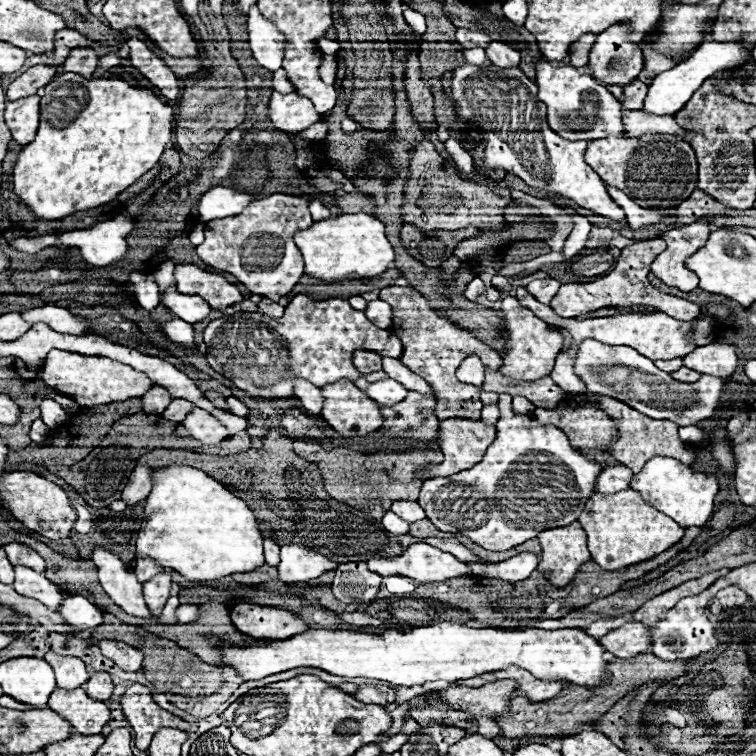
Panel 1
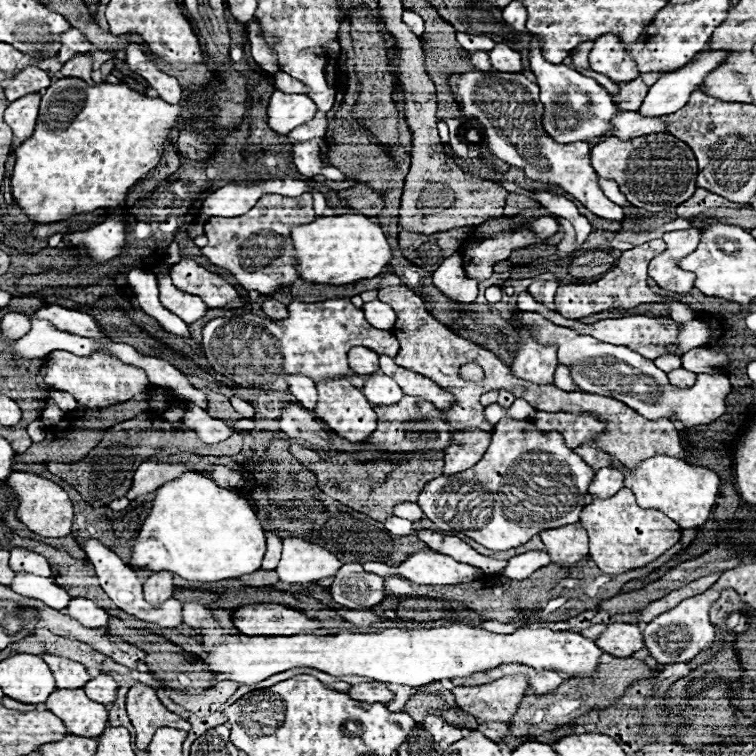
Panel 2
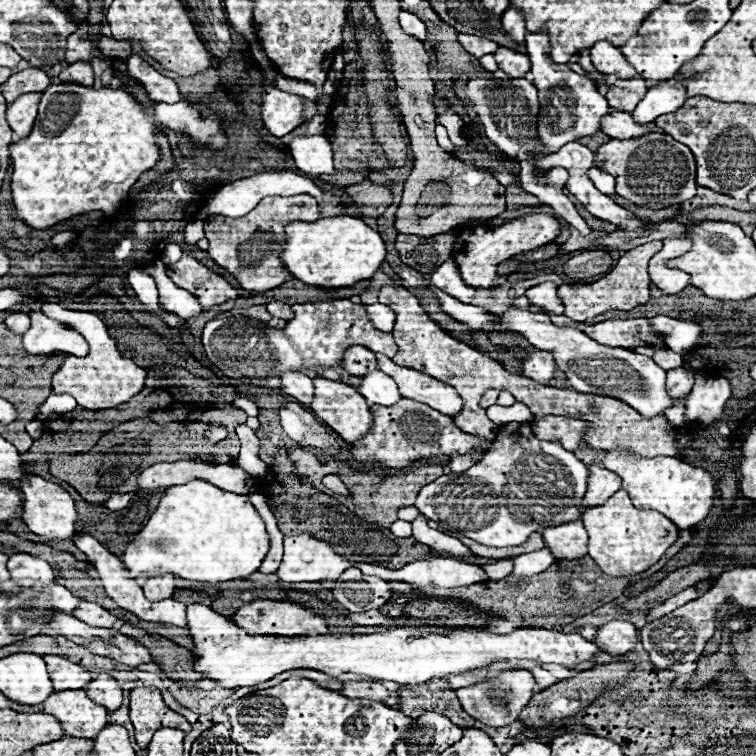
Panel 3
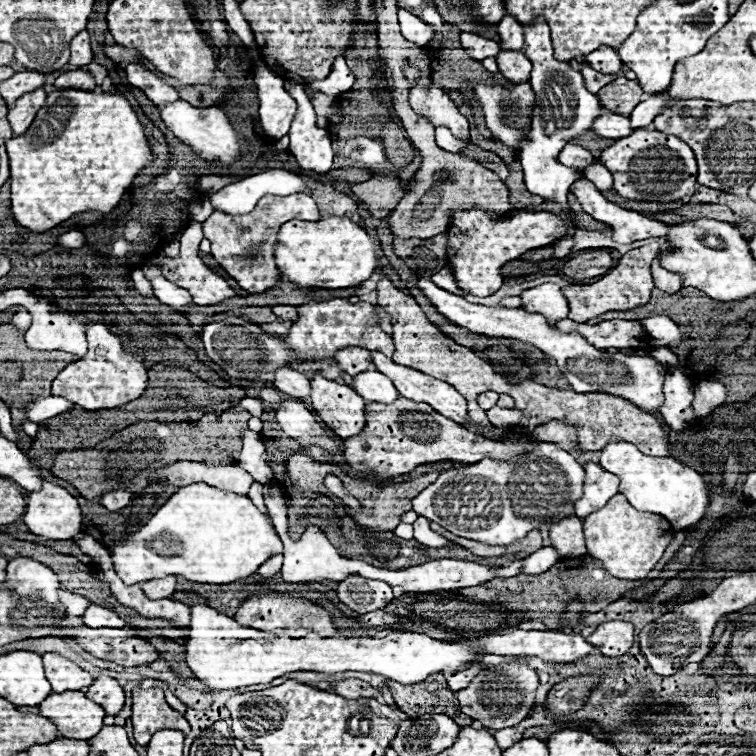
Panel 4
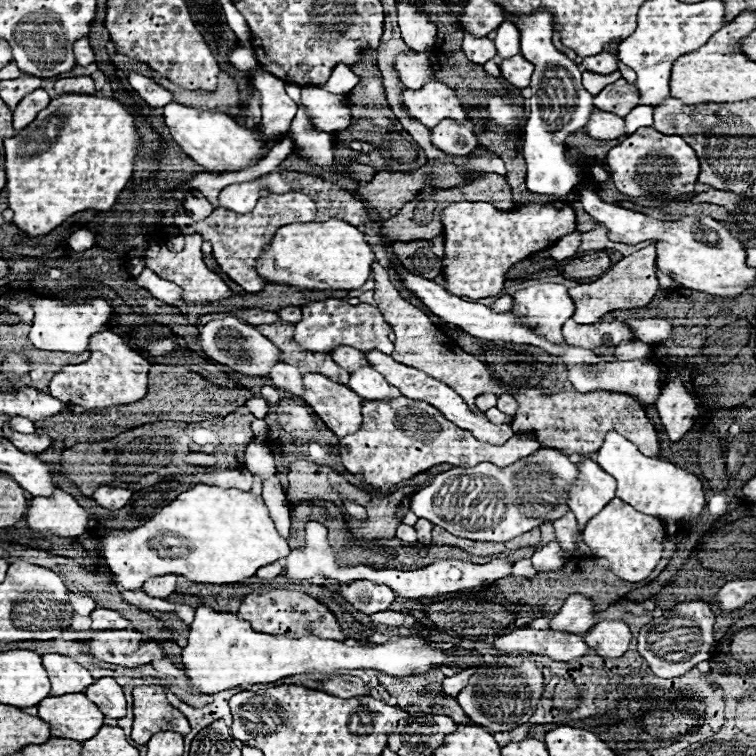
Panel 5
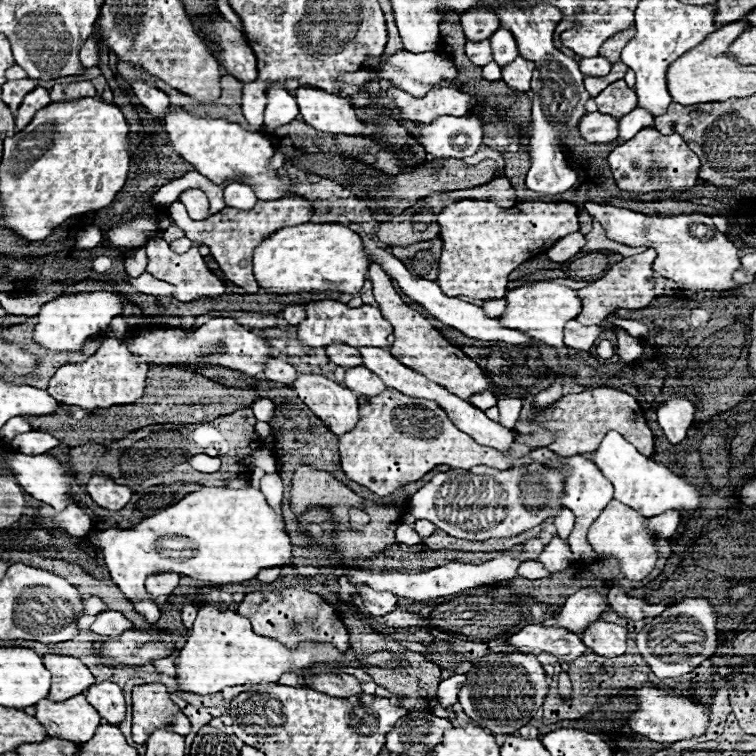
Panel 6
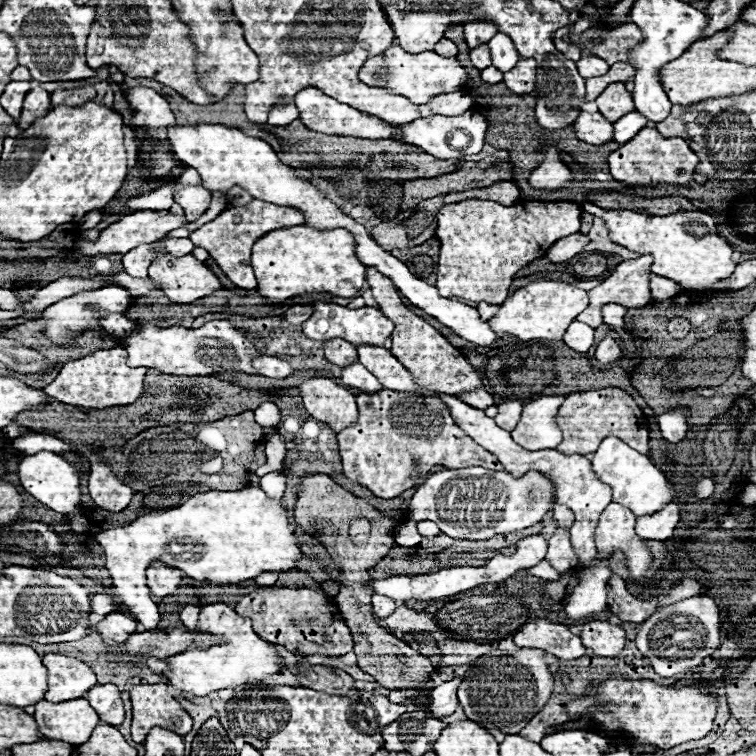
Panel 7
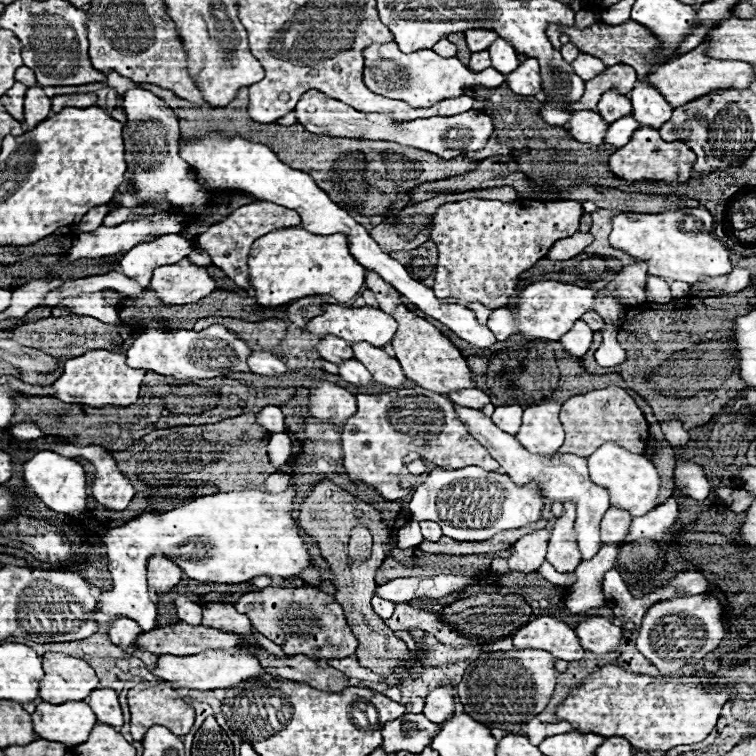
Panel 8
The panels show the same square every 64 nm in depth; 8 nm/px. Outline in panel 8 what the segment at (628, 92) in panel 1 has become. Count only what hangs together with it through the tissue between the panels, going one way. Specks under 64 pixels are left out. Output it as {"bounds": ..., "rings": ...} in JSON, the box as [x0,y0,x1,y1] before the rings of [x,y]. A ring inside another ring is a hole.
{"bounds":[598,90,632,124],"rings":[[[610,90],[598,102],[598,114],[602,114],[602,118],[612,124],[614,120],[620,120],[622,116],[630,116],[632,114],[632,104],[626,96]]]}

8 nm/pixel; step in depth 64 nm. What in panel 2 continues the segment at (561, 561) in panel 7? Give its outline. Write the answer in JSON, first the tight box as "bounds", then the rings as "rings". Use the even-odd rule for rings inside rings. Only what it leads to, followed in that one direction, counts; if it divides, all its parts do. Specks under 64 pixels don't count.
{"bounds":[502,552,550,580],"rings":[[[530,552],[514,556],[514,560],[508,562],[502,576],[510,580],[526,580],[530,578],[538,568],[544,568],[550,564],[550,556],[546,552]]]}

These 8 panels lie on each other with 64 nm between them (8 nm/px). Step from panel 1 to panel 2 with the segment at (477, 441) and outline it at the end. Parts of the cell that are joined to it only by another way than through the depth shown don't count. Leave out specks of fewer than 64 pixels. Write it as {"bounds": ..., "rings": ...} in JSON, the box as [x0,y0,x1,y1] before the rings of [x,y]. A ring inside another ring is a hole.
{"bounds":[444,430,490,476],"rings":[[[458,430],[458,432],[454,432],[452,444],[444,450],[444,454],[446,454],[444,456],[444,476],[454,476],[454,474],[464,472],[464,470],[472,468],[474,464],[478,464],[482,454],[486,452],[488,444],[490,444],[490,434],[486,434],[486,432],[480,432],[480,430]]]}

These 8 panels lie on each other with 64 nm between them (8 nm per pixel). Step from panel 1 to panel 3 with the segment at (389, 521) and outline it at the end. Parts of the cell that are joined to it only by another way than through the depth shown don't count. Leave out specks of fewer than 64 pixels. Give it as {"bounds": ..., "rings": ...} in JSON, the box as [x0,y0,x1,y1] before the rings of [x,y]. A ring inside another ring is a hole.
{"bounds":[390,520,412,538],"rings":[[[396,520],[396,522],[390,526],[390,532],[392,532],[394,536],[402,536],[402,538],[406,538],[406,536],[412,536],[412,526],[410,526],[410,522]]]}

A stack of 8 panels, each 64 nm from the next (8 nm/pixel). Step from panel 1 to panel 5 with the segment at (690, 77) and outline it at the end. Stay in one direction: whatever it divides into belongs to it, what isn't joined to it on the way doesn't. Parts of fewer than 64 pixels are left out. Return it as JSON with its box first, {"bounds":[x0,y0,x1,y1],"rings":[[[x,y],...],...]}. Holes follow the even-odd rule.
{"bounds":[624,106,652,136],"rings":[[[636,106],[624,120],[626,120],[624,136],[632,136],[638,128],[652,126],[652,106]]]}

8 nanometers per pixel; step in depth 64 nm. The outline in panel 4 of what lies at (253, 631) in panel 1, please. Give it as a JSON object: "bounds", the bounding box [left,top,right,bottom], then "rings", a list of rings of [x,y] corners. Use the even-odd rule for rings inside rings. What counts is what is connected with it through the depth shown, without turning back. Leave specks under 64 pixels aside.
{"bounds":[234,594,338,638],"rings":[[[252,594],[236,612],[234,616],[240,624],[246,624],[256,630],[272,632],[276,636],[290,636],[290,638],[304,638],[308,634],[318,634],[322,638],[336,638],[338,630],[332,624],[330,612],[324,610],[322,606],[306,600],[306,598],[294,598],[290,594],[280,594],[280,596],[262,596],[262,594]]]}

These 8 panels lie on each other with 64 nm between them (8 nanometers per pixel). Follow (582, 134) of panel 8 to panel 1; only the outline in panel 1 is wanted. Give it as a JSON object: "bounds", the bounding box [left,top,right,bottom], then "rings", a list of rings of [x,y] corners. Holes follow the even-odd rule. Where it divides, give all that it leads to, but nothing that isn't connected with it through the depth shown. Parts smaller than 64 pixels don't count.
{"bounds":[622,110,682,138],"rings":[[[622,110],[622,124],[626,138],[638,138],[642,134],[682,134],[674,116],[654,116],[642,110]]]}

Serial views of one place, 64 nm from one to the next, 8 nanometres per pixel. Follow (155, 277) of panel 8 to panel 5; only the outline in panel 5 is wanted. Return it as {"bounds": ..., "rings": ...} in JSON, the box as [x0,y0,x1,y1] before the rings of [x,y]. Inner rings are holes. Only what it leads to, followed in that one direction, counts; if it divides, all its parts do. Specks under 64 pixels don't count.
{"bounds":[146,234,232,304],"rings":[[[198,234],[194,236],[186,236],[186,246],[182,252],[170,252],[166,246],[160,244],[150,244],[146,250],[146,268],[154,270],[158,276],[162,276],[164,280],[170,280],[174,284],[178,284],[182,288],[184,294],[184,302],[192,302],[192,304],[200,304],[200,302],[216,302],[216,300],[224,300],[230,298],[232,292],[228,290],[226,282],[214,274],[202,260],[202,238]]]}

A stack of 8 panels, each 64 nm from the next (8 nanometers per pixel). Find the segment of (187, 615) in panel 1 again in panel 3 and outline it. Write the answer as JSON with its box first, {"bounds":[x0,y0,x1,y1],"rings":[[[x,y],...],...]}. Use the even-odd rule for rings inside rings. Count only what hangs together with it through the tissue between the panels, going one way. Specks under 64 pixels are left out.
{"bounds":[188,604,598,688],"rings":[[[188,604],[188,628],[194,640],[192,650],[192,664],[196,672],[202,672],[206,678],[218,682],[224,688],[242,688],[242,686],[256,686],[260,682],[268,682],[276,674],[308,668],[320,670],[328,676],[336,678],[344,672],[354,674],[368,674],[374,680],[392,680],[396,684],[424,684],[432,678],[446,678],[450,674],[460,674],[474,668],[484,668],[498,658],[528,658],[538,660],[542,664],[560,664],[566,668],[574,668],[578,664],[590,662],[594,654],[598,654],[598,646],[590,640],[582,638],[580,634],[564,634],[544,628],[518,628],[512,634],[490,634],[486,630],[476,628],[452,628],[448,636],[438,634],[420,634],[416,628],[390,628],[384,634],[364,634],[364,636],[250,636],[242,628],[238,628],[230,618],[220,616],[212,608],[204,604]]]}

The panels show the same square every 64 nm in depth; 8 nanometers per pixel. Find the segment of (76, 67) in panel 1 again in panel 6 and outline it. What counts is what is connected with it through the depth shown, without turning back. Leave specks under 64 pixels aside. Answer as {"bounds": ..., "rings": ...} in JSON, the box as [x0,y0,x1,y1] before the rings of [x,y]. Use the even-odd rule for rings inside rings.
{"bounds":[50,82,96,102],"rings":[[[76,82],[76,84],[56,84],[50,90],[52,102],[58,100],[80,100],[82,96],[96,96],[96,90],[90,82]]]}

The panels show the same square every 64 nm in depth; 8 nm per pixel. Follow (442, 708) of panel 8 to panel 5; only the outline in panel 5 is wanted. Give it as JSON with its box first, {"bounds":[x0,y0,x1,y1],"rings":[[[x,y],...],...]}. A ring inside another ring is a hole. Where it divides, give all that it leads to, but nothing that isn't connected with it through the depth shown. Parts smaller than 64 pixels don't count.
{"bounds":[442,668,474,696],"rings":[[[474,668],[462,670],[462,672],[458,672],[456,676],[444,678],[444,682],[442,682],[442,692],[446,692],[446,696],[458,696],[458,692],[468,684],[470,674],[474,674]]]}

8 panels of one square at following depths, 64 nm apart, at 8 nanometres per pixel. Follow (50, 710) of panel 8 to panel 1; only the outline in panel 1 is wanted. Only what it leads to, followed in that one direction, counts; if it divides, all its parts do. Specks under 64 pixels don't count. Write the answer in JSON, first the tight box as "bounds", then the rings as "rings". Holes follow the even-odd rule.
{"bounds":[48,688,110,736],"rings":[[[56,688],[50,694],[48,708],[60,714],[64,720],[68,720],[70,726],[74,728],[74,734],[84,736],[100,734],[110,720],[110,710],[106,708],[106,704],[88,698],[82,688],[74,690]]]}

